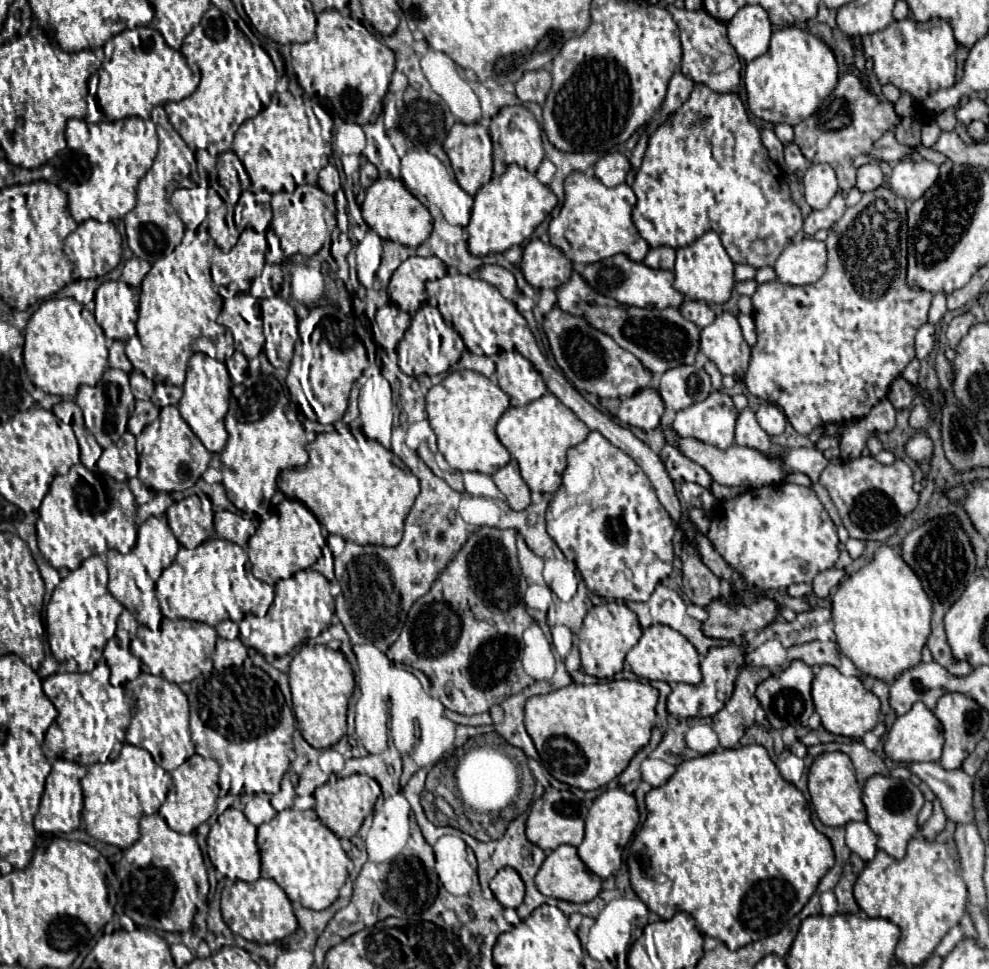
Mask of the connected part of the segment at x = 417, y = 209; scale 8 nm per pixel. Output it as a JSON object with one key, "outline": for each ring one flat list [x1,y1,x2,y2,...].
{"outline":[[393,178,375,180,367,188,367,196,361,206,361,212,369,228,373,228,383,240,393,240,405,246,419,246,431,234,429,210,403,186,401,180,393,180]]}

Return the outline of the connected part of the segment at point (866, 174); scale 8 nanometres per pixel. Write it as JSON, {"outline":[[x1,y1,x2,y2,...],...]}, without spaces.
{"outline":[[863,164,857,168,857,188,861,192,875,190,883,184,883,172,877,164]]}

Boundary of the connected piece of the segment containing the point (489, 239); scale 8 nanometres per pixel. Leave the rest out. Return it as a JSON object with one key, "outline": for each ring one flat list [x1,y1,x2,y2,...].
{"outline":[[511,164,501,176,493,176,491,182,475,194,471,220,467,226,469,252,473,256,485,256,491,252,505,252,511,246,523,244,523,240,533,234,533,230,545,220,555,204,557,198,549,186,539,184,537,176,527,172,525,168]]}

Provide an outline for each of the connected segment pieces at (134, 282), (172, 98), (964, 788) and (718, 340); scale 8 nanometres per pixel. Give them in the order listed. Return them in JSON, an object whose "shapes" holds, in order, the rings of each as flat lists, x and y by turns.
{"shapes":[[[131,258,125,262,125,268,123,268,123,274,121,274,121,280,133,288,139,288,141,286,141,280,145,278,145,274,151,270,151,264,147,260,139,260,139,258]],[[147,26,141,28,133,28,133,30,123,30,121,34,113,36,105,46,105,62,89,79,88,86,96,87,97,92,95,98,105,118,107,120,121,120,127,116,139,116,139,118,149,118,151,110,159,104,167,104,167,102,179,102,183,98,187,98,193,90,195,90,200,82,200,76,189,68,183,54,167,48,163,36]],[[911,762,911,774,917,774,939,798,945,816,959,822,973,820,973,780,963,770,945,770,939,762]],[[721,312,713,324,701,330,701,352,713,360,721,374,745,374,751,358,735,314]]]}

